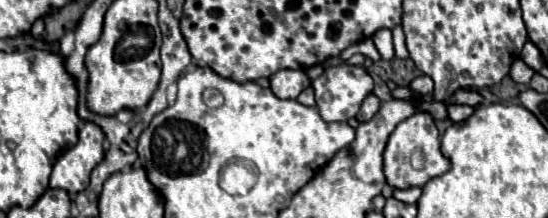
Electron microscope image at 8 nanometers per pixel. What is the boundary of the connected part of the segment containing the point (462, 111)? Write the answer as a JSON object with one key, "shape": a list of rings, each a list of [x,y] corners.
{"shape":[[[449,104],[447,106],[451,122],[463,122],[463,120],[467,120],[473,114],[473,110],[475,108],[471,108],[471,106],[459,106],[459,104]]]}

